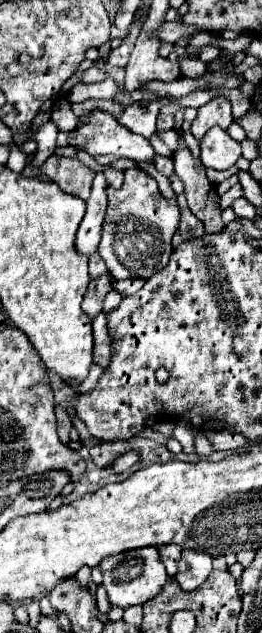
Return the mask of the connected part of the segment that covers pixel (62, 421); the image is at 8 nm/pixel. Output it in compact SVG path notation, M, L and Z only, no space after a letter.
M56 407L56 419L58 419L58 437L64 445L68 445L68 441L70 441L68 433L72 429L72 421L70 421L68 413L62 407Z

